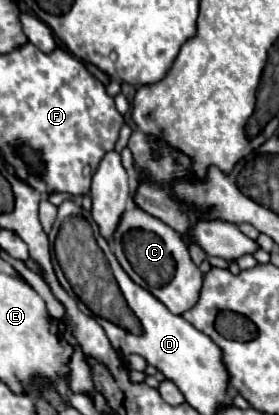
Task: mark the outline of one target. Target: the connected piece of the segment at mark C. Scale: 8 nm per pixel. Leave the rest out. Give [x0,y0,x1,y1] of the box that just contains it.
[120,205,202,315]

